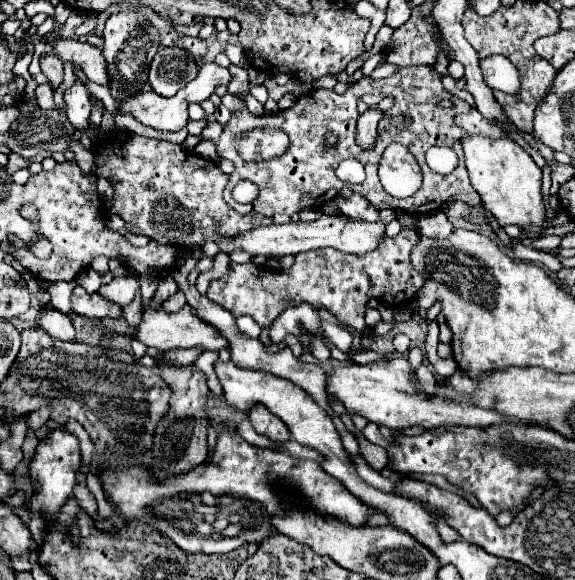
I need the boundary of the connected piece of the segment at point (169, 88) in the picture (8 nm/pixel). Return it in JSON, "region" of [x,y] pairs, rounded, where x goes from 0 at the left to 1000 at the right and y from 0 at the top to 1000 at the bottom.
{"region":[[[280,79],[259,114],[259,141],[277,166],[304,166],[343,124],[346,117],[325,86]]]}

